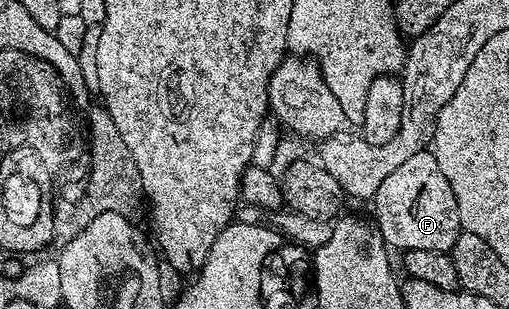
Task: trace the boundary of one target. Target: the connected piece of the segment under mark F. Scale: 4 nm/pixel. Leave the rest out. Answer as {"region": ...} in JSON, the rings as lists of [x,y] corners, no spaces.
{"region":[[[429,149],[415,153],[415,157],[398,165],[373,194],[371,206],[372,218],[386,244],[390,248],[398,247],[401,253],[411,249],[452,252],[463,230],[455,193]]]}

